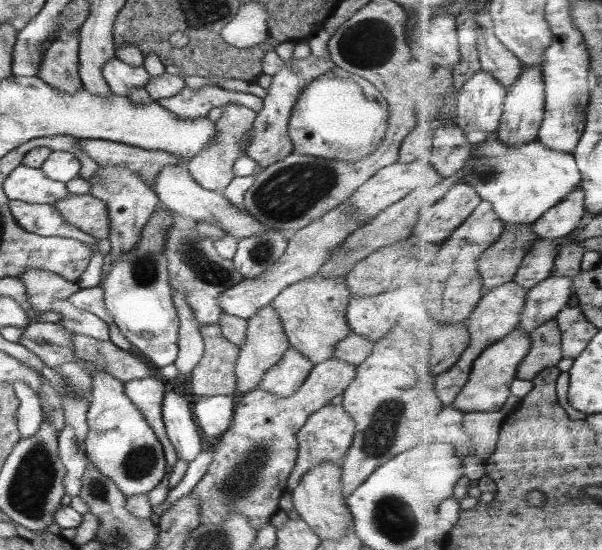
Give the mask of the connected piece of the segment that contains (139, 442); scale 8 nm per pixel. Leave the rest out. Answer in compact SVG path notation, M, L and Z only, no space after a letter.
M86 363L94 370L90 405L86 414L89 425L89 434L85 438L87 459L101 474L113 481L126 498L147 495L166 475L163 446L145 421L144 414L125 396L124 381L117 380L98 364Z

